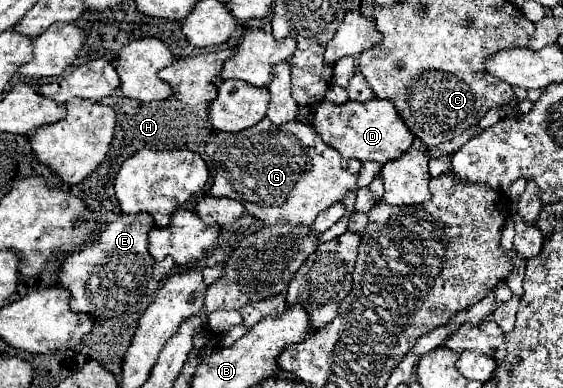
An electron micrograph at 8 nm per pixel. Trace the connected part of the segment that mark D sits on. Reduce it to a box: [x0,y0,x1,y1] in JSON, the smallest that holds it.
[310,98,412,162]

